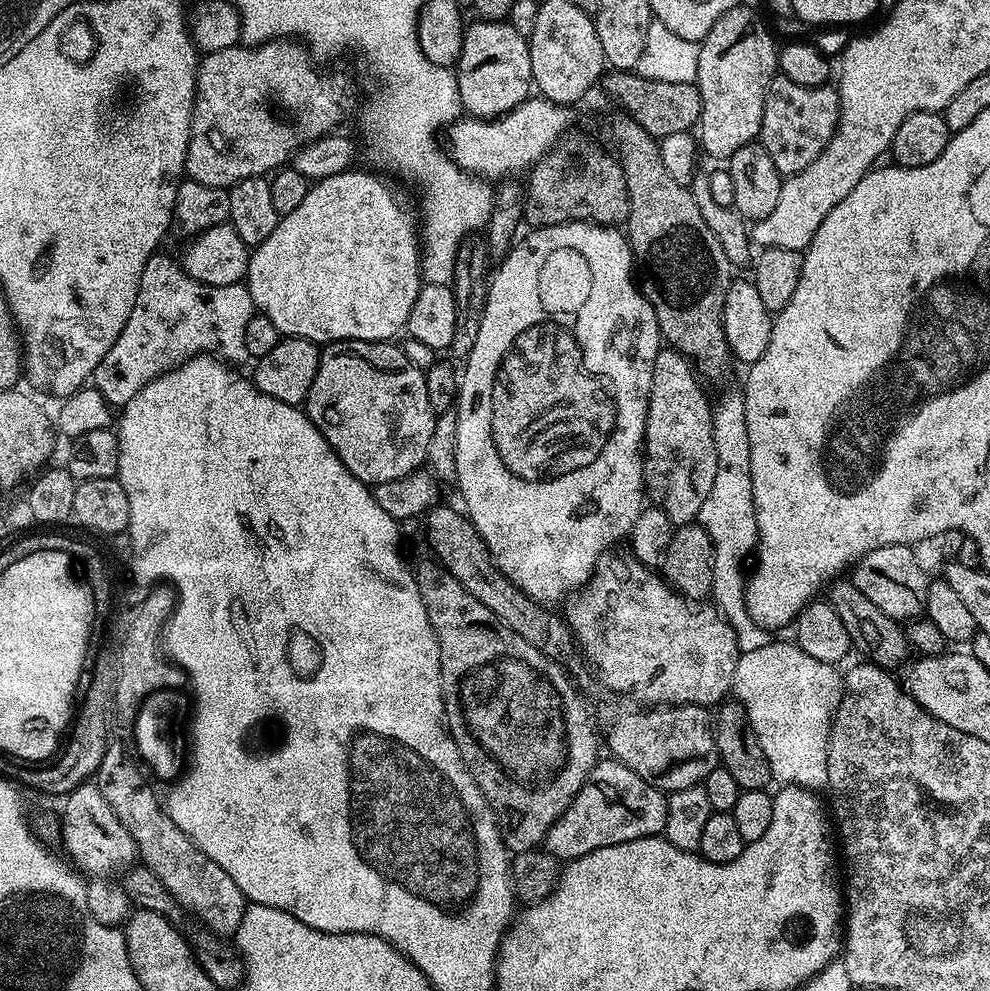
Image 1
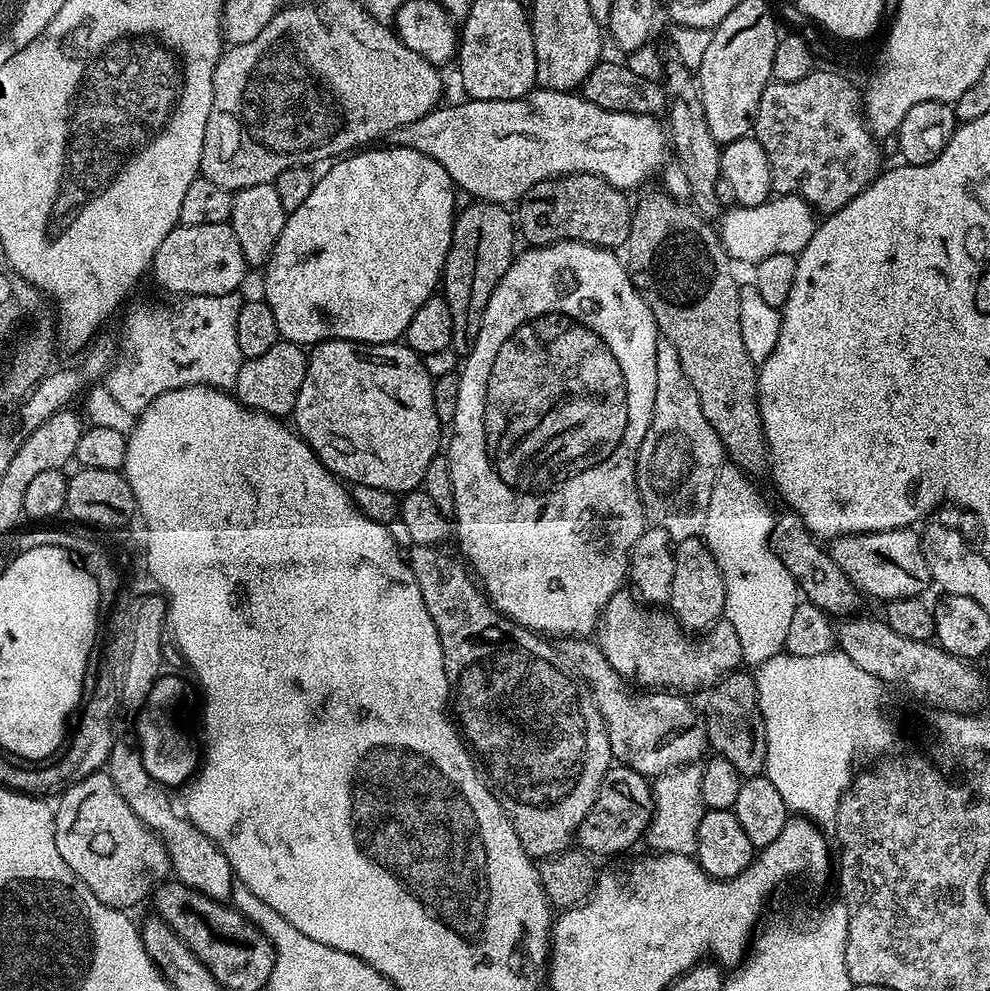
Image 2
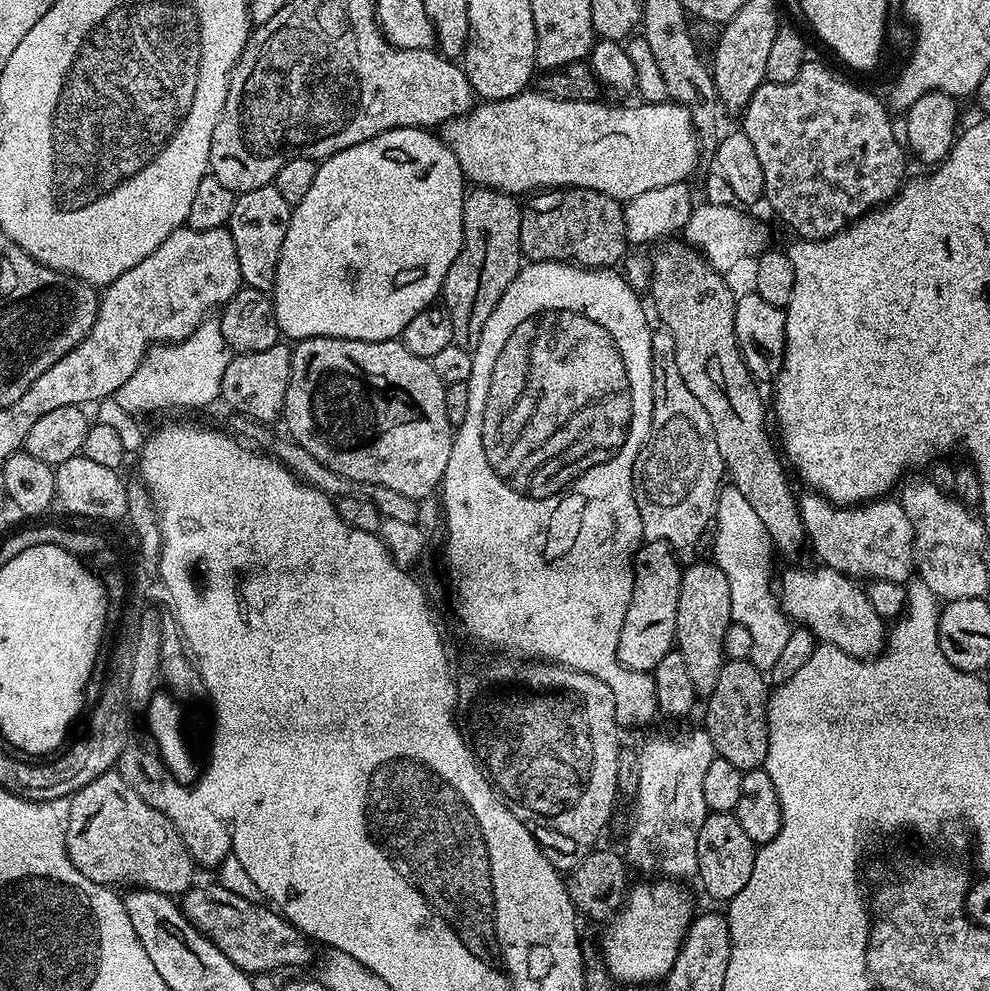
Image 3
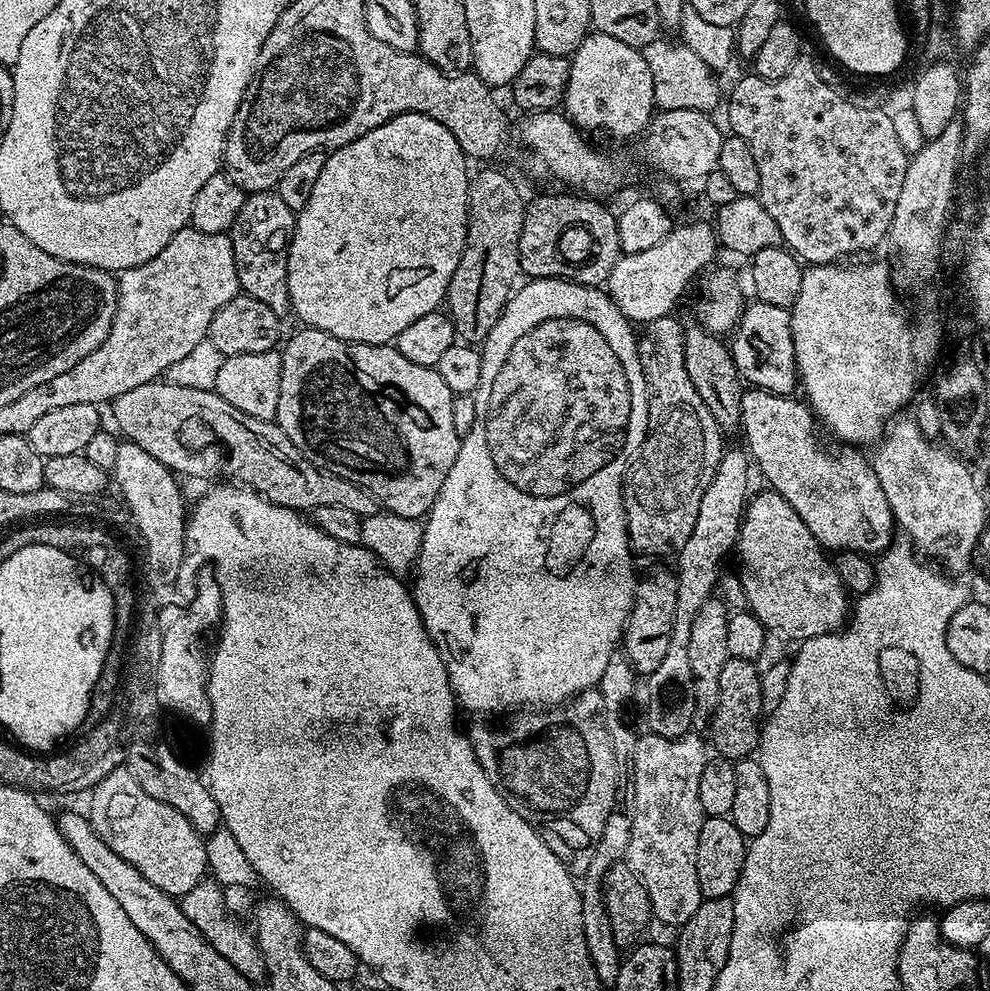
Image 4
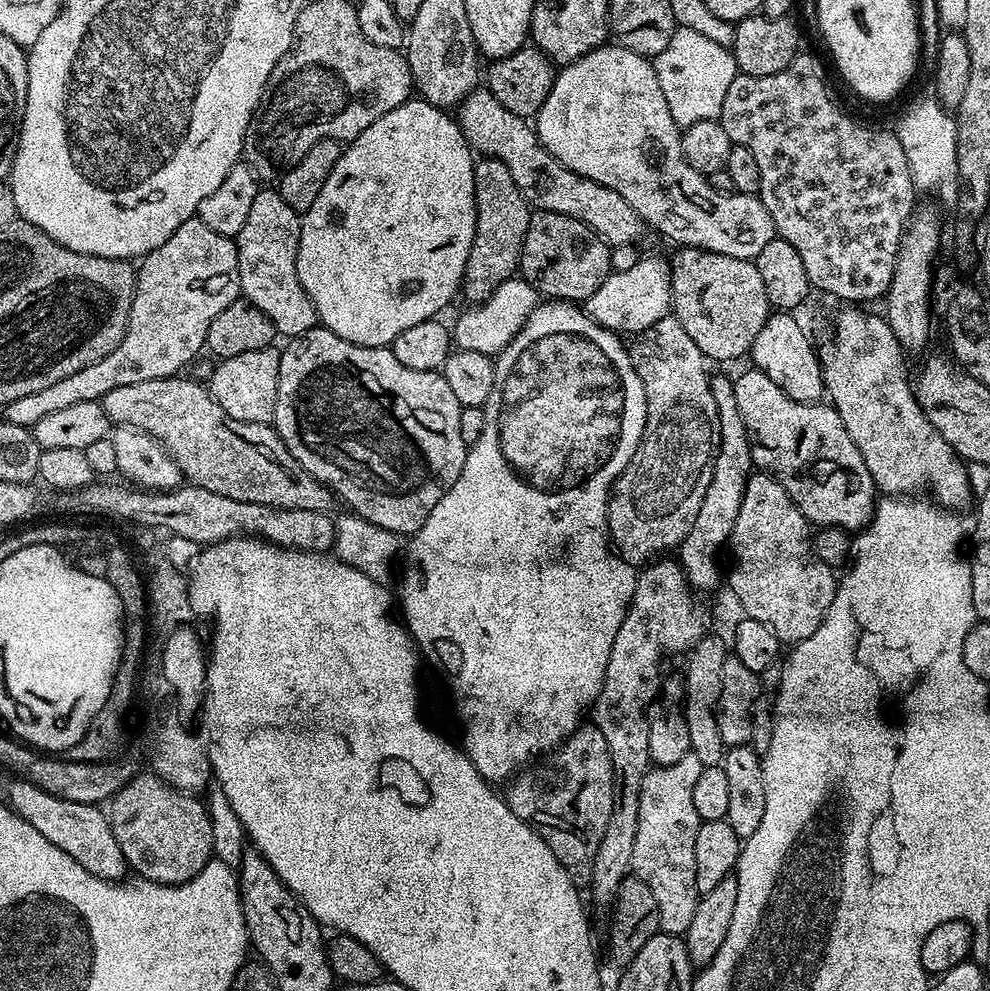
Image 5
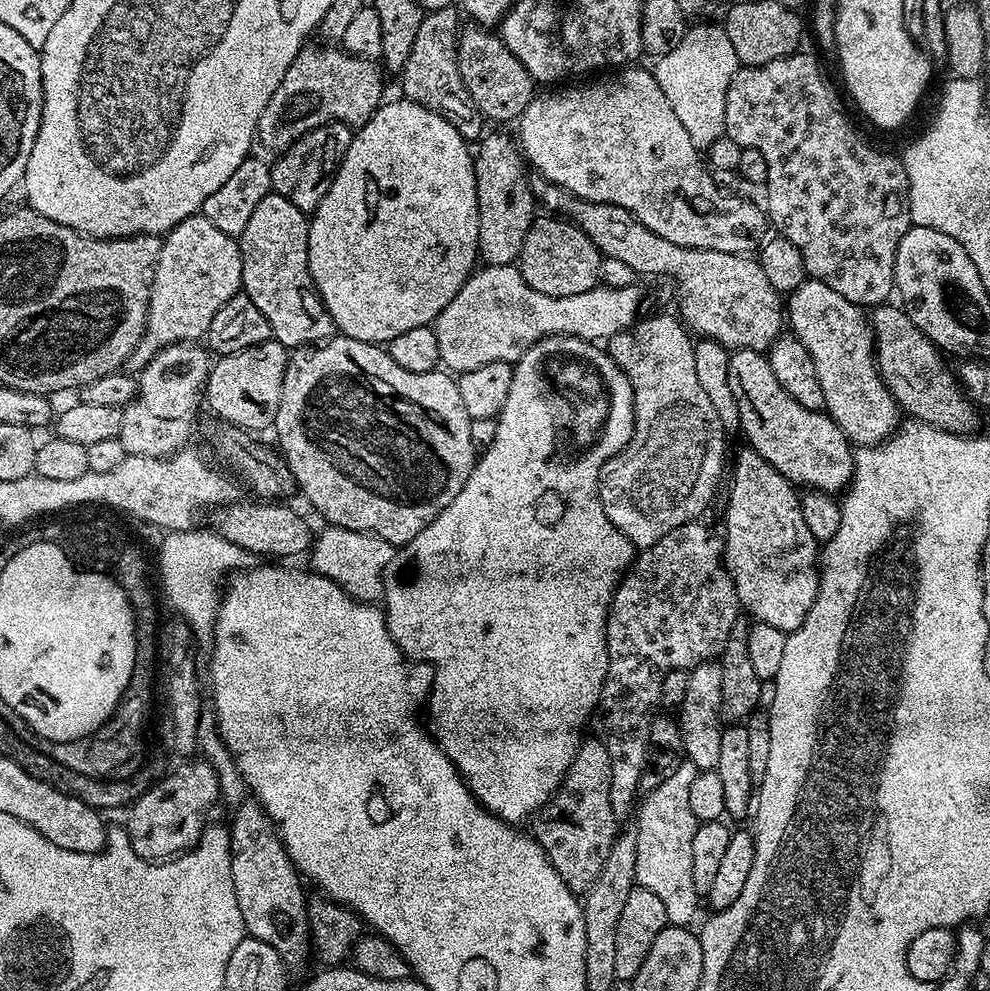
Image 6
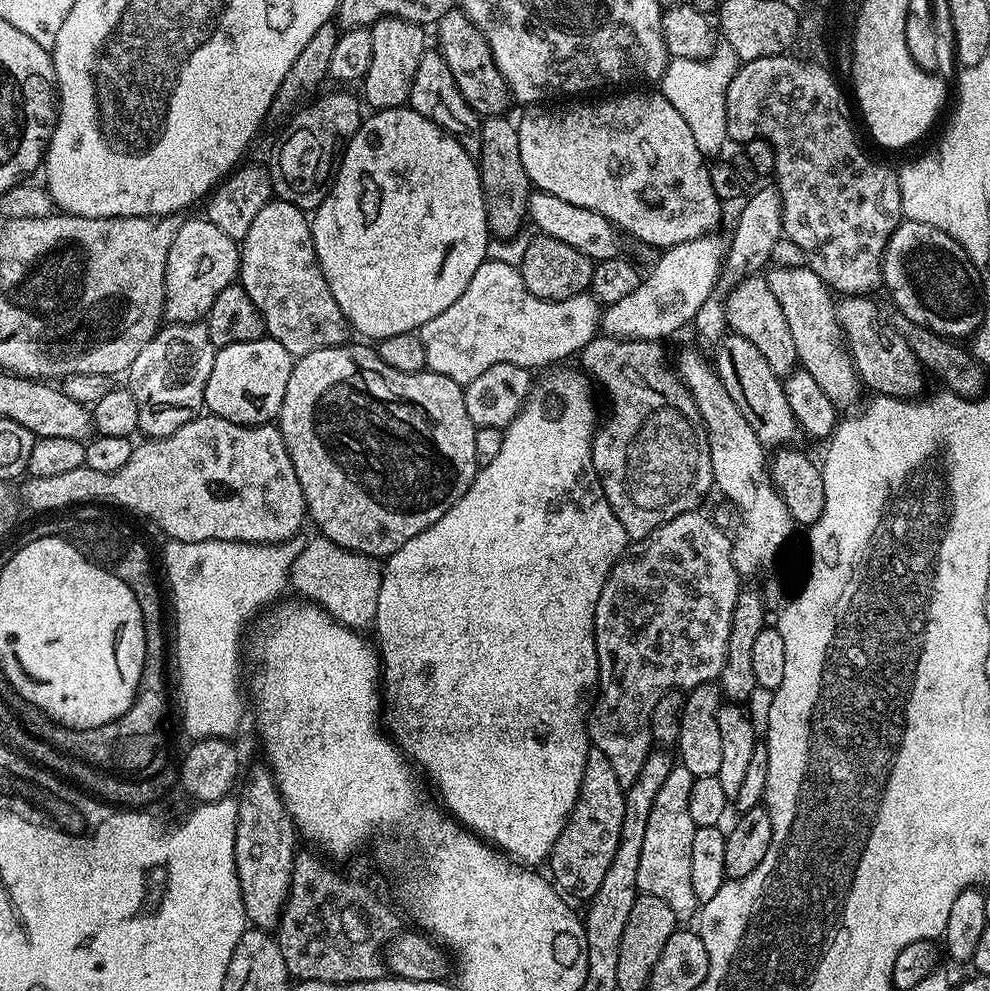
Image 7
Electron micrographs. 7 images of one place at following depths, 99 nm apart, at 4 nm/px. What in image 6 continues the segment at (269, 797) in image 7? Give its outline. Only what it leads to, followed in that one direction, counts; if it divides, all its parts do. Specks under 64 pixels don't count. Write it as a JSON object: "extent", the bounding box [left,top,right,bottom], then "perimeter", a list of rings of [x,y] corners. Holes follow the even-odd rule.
{"extent":[230,799,310,965],"perimeter":[[[245,799],[235,812],[236,818],[230,823],[230,874],[234,878],[234,894],[238,898],[238,910],[242,910],[245,933],[253,940],[274,946],[285,965],[300,964],[310,956],[309,901],[304,900],[302,877],[260,803]]]}

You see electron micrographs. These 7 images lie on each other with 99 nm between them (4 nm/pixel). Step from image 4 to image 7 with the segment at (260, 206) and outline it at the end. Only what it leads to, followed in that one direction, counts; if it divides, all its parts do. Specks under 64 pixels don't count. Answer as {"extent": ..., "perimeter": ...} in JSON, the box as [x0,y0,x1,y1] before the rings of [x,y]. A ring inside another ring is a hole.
{"extent":[238,198,350,358],"perimeter":[[[273,198],[254,214],[254,222],[243,229],[242,236],[238,283],[258,306],[267,335],[282,342],[294,358],[310,354],[310,350],[349,343],[350,325],[326,286],[305,209]]]}

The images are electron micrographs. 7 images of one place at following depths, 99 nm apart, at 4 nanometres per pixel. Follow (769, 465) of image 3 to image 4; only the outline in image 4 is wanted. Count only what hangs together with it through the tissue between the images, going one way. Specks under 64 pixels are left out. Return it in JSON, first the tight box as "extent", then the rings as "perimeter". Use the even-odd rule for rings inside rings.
{"extent":[684,326,746,434],"perimeter":[[[699,326],[685,327],[684,353],[686,354],[686,372],[690,374],[690,382],[694,382],[694,390],[702,397],[702,402],[710,410],[714,422],[720,427],[721,433],[728,434],[741,427],[742,398],[746,391],[740,379],[738,370],[734,366],[731,347],[724,344],[715,332],[707,332]]]}

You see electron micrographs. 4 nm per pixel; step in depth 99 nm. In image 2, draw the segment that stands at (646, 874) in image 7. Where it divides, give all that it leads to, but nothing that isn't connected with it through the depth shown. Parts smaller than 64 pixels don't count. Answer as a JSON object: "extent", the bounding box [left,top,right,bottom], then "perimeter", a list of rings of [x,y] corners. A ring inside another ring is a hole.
{"extent":[646,764,705,857],"perimeter":[[[687,764],[684,768],[675,768],[665,776],[655,777],[652,784],[652,821],[646,833],[646,844],[653,853],[682,854],[695,857],[698,846],[698,822],[705,814],[702,802],[702,770],[704,764]]]}

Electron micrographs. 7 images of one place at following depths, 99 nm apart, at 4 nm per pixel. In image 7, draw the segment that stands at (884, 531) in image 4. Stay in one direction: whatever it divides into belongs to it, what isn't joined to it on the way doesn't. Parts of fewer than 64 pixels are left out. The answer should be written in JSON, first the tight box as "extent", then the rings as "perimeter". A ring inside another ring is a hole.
{"extent":[714,334,798,446],"perimeter":[[[729,334],[718,342],[714,353],[714,369],[720,381],[726,386],[726,394],[734,398],[734,406],[742,410],[746,422],[754,426],[754,434],[765,446],[788,446],[798,436],[796,419],[790,414],[790,402],[786,402],[786,394],[781,377],[770,370],[770,362],[762,358],[758,346],[746,338]]]}

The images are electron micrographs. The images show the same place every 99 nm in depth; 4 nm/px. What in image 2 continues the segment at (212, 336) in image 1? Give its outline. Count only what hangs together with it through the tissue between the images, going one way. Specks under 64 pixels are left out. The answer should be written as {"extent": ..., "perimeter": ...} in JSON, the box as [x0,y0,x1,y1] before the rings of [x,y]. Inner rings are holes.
{"extent":[104,293,244,415],"perimeter":[[[239,293],[183,297],[164,308],[142,306],[130,313],[104,385],[123,409],[140,415],[146,406],[170,390],[190,385],[233,389],[244,357],[238,347],[238,312],[244,303]]]}

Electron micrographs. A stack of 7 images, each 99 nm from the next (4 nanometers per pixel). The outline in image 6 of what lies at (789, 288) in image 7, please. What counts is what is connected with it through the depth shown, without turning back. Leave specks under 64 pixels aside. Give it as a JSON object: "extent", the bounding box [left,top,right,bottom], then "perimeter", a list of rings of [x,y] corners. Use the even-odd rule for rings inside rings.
{"extent":[786,278,902,446],"perimeter":[[[811,278],[805,279],[804,284],[798,286],[786,300],[786,320],[790,325],[791,335],[797,336],[806,346],[806,350],[810,350],[810,358],[814,358],[818,382],[822,382],[824,408],[849,441],[856,446],[880,444],[897,431],[902,423],[902,409],[885,386],[876,366],[872,326],[864,312],[865,309],[861,305],[842,298],[838,290],[830,290],[830,286],[826,286],[821,280]]]}

